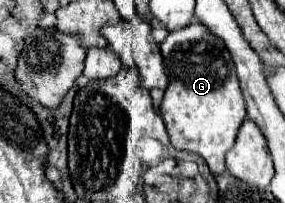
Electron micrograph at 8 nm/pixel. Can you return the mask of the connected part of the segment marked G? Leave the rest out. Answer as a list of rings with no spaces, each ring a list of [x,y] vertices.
[[[198,23],[170,31],[160,49],[170,75],[166,95],[160,103],[160,115],[170,135],[170,145],[178,151],[202,155],[210,173],[214,177],[222,175],[226,171],[224,155],[234,145],[238,127],[246,117],[244,97],[230,51],[220,37]]]

